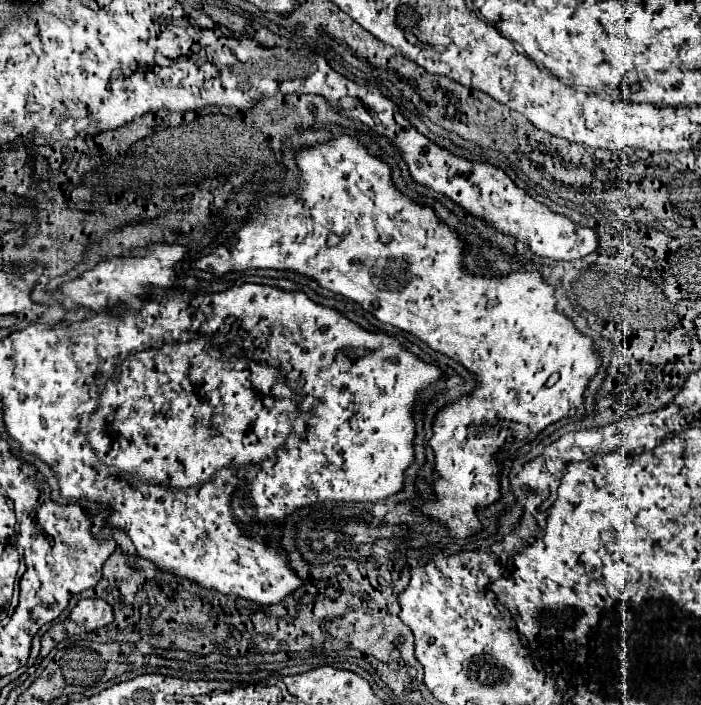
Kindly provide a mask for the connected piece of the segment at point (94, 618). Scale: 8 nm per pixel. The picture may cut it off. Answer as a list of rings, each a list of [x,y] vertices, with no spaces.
[[[86,598],[80,600],[76,610],[60,624],[54,624],[44,636],[42,636],[42,650],[40,658],[46,658],[46,654],[64,638],[68,638],[72,632],[84,634],[94,632],[114,620],[112,606],[106,600],[100,598]]]

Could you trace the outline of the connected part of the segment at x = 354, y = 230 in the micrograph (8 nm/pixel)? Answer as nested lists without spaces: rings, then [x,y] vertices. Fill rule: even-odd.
[[[340,136],[328,144],[300,150],[298,166],[302,170],[298,198],[268,196],[260,200],[258,210],[252,212],[254,218],[250,224],[242,226],[236,236],[216,247],[212,254],[193,260],[192,266],[210,270],[216,276],[244,268],[284,268],[306,274],[318,280],[320,286],[362,304],[380,322],[408,330],[436,352],[454,358],[474,372],[478,388],[470,396],[446,406],[436,416],[430,446],[436,454],[434,468],[438,480],[434,488],[440,500],[422,506],[424,514],[448,526],[450,536],[466,538],[482,528],[476,518],[476,506],[488,506],[501,496],[494,456],[506,442],[512,442],[508,440],[512,438],[510,426],[526,426],[528,440],[532,440],[548,424],[566,416],[584,414],[582,394],[600,366],[592,340],[582,336],[570,318],[556,314],[554,288],[544,284],[538,272],[520,270],[504,278],[482,278],[462,270],[462,240],[448,226],[440,224],[430,208],[418,206],[402,196],[390,180],[390,168],[370,156],[358,140]],[[554,372],[560,374],[558,382],[544,388],[544,382]]]

